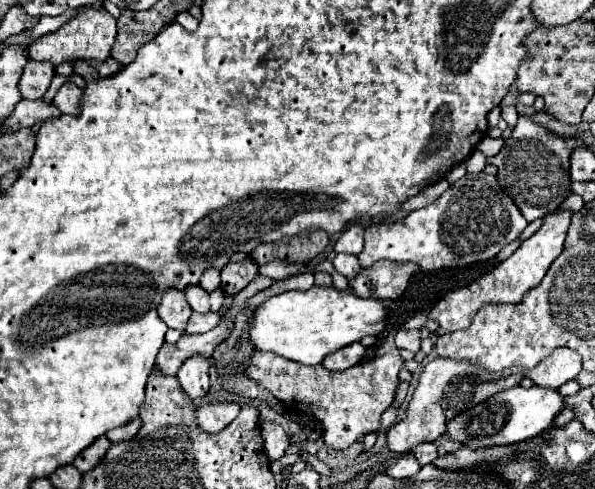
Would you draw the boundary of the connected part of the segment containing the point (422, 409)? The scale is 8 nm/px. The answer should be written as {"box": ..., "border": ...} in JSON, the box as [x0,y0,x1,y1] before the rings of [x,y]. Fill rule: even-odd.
{"box":[387,357,471,455],"border":[[[435,357],[433,361],[429,361],[423,367],[423,373],[419,377],[419,385],[413,393],[413,401],[409,403],[409,411],[407,417],[403,421],[399,421],[397,425],[393,425],[387,433],[387,447],[389,451],[403,455],[403,453],[411,453],[417,445],[421,443],[433,443],[437,437],[441,437],[445,433],[445,413],[441,409],[441,397],[445,387],[459,375],[465,373],[465,365],[471,365],[469,361],[461,361],[461,359],[447,359],[447,357]]]}

